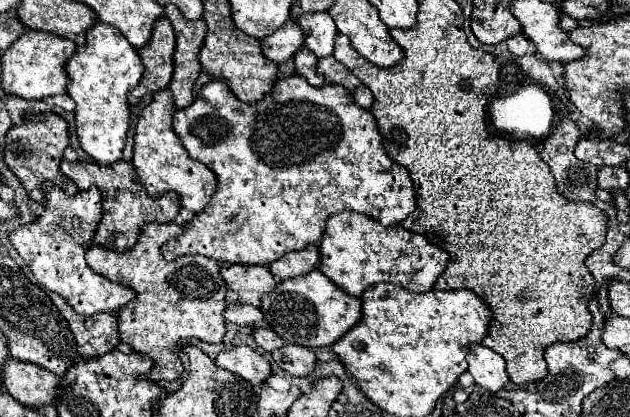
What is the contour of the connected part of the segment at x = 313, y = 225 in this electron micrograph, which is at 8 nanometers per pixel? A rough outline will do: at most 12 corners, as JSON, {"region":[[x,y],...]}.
{"region":[[211,80],[173,130],[215,172],[163,244],[269,266],[327,218],[397,226],[407,168],[347,88],[245,104]]}

